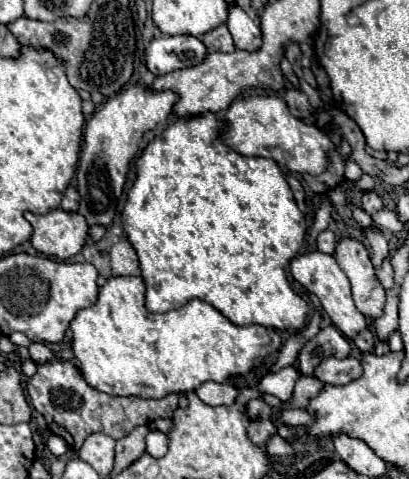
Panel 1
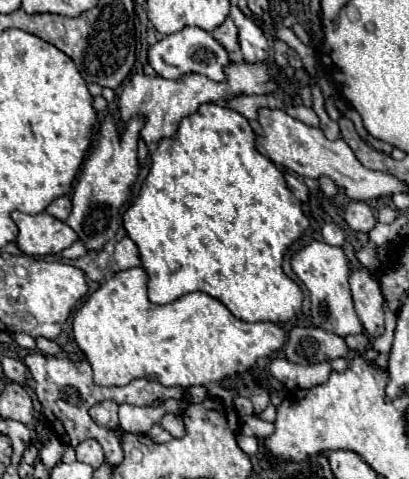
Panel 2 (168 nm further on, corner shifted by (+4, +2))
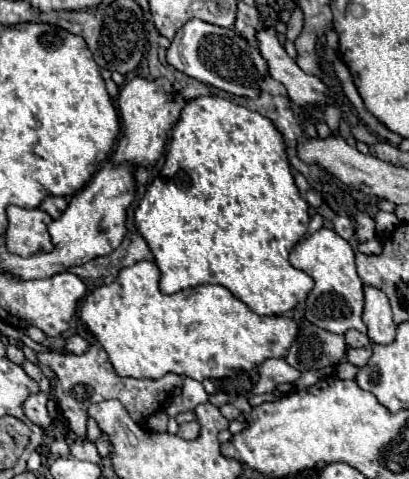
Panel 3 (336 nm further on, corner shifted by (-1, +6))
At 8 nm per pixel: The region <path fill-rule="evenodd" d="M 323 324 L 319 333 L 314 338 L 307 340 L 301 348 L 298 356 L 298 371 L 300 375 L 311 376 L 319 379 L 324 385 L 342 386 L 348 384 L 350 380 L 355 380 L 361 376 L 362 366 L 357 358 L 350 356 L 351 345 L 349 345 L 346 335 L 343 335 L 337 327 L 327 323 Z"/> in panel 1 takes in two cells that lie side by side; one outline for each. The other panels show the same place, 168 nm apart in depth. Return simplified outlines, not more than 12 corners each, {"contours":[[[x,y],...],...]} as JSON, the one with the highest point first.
{"contours":[[[323,324],[298,356],[300,375],[311,376],[323,359],[348,358],[346,335]],[[331,356],[313,376],[324,385],[342,386],[361,376],[357,358]]]}

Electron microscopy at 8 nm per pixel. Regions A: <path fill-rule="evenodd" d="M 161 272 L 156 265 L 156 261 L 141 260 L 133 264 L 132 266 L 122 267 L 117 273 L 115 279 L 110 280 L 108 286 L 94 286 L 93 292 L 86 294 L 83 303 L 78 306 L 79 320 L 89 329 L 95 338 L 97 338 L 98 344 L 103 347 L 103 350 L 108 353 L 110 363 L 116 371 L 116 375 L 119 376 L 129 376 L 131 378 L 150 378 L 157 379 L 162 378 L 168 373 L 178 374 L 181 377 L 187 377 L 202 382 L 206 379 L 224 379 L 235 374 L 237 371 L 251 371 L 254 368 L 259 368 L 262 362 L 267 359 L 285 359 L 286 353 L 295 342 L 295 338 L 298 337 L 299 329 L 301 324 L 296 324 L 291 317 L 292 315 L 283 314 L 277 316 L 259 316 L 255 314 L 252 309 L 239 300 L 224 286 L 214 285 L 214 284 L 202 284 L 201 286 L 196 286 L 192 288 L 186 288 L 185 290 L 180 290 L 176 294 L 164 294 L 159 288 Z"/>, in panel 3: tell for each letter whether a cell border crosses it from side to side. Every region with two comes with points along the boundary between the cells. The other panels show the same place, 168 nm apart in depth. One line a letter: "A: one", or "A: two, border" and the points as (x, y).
A: one

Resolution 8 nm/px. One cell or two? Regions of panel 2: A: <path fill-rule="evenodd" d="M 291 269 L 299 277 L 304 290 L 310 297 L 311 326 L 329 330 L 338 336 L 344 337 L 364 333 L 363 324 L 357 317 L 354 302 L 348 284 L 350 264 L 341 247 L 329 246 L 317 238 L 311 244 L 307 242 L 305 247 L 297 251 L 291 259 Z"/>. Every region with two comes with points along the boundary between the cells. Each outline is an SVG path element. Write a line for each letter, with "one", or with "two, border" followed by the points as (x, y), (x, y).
A: one

